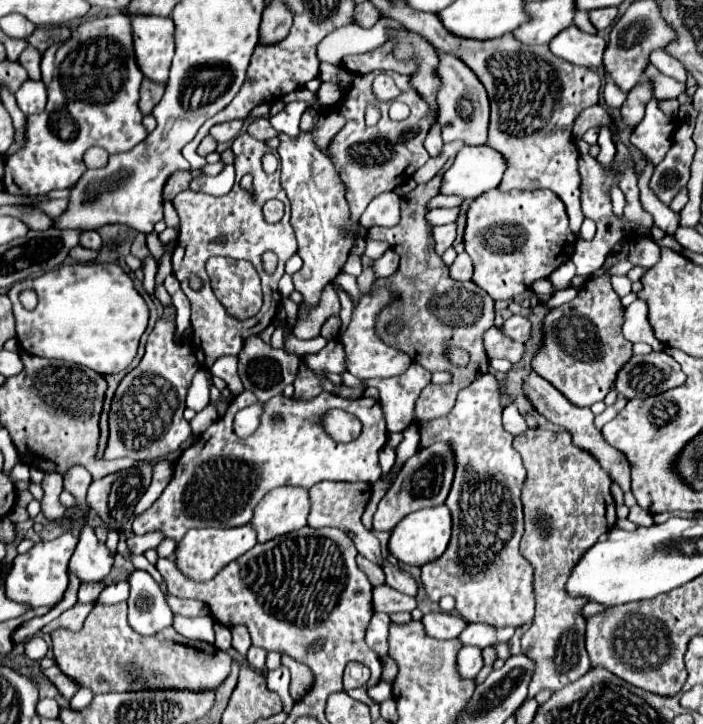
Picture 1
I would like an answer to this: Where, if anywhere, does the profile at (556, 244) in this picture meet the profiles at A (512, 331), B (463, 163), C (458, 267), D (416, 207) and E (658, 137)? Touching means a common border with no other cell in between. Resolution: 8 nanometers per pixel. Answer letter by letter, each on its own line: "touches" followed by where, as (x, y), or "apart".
A: apart
B: touches (484, 193)
C: touches (472, 264)
D: touches (483, 290)
E: apart

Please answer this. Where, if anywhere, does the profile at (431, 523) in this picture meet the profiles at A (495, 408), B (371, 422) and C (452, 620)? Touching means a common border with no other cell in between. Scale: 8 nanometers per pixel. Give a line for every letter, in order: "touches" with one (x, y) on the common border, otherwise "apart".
A: touches (449, 539)
B: apart
C: apart

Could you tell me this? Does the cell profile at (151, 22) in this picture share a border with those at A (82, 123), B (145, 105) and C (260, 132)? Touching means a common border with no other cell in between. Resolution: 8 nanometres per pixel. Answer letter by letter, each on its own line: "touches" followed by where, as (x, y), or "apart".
A: touches (133, 50)
B: touches (154, 82)
C: apart

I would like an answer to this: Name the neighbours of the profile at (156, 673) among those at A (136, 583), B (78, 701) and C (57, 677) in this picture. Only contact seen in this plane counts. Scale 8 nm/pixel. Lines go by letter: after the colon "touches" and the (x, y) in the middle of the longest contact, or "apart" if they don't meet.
A: touches (137, 631)
B: touches (87, 689)
C: touches (66, 675)

